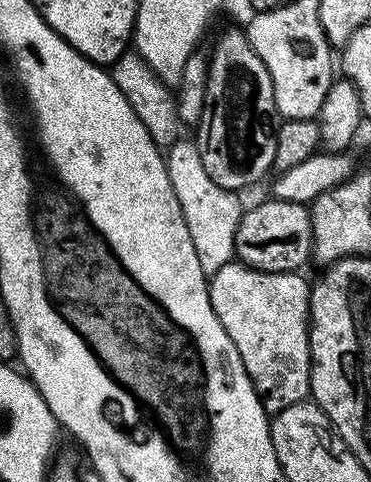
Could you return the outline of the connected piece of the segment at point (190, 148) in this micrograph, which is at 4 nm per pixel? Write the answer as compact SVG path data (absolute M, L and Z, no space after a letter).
M186 137L179 138L168 147L165 156L168 179L175 191L180 209L183 210L192 245L199 256L199 267L205 276L213 276L234 258L235 229L238 228L243 210L243 205L239 203L240 196L236 192L216 185L208 176L194 140L190 138L187 140Z

